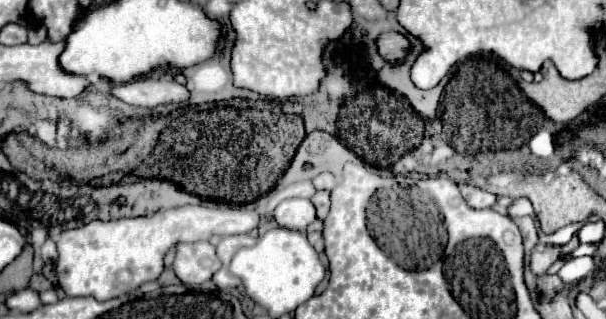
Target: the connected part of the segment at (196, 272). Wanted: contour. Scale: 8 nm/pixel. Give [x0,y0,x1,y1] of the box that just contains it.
[173,242,221,286]

